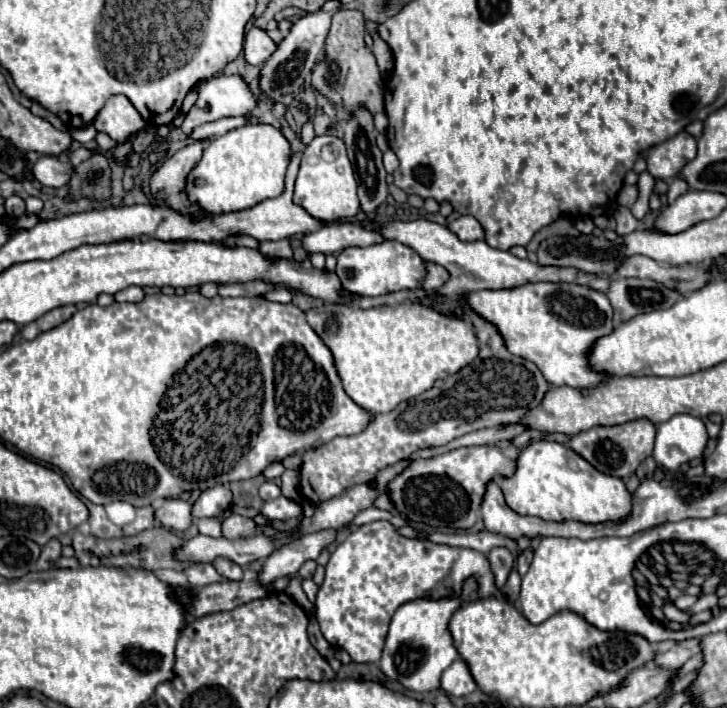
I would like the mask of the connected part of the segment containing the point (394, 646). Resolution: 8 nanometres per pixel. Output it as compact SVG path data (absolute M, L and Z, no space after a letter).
M469 577L463 581L459 595L449 595L441 599L419 597L403 603L395 611L389 627L385 649L381 655L381 671L389 679L399 681L401 685L413 691L437 689L441 681L441 673L459 657L459 651L455 649L451 631L449 631L449 619L461 607L463 601L467 601L477 593L477 589L479 589L477 579Z

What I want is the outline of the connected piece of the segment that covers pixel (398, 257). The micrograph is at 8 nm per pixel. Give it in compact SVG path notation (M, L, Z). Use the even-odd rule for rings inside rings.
M383 241L369 247L347 247L337 257L337 275L343 287L357 295L377 297L401 289L419 289L425 279L425 261L411 247L399 241Z

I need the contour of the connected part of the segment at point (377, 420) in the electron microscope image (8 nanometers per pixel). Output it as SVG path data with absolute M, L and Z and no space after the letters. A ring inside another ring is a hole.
M473 311L467 313L467 319L475 327L479 355L461 371L449 375L441 389L433 387L419 397L399 403L389 413L373 415L361 433L331 439L329 443L303 455L299 491L303 491L311 503L319 505L353 485L373 479L377 471L405 459L417 449L445 445L447 441L477 429L517 423L529 407L537 407L537 403L541 403L541 395L545 395L551 387L541 371L537 371L533 363L511 355L491 323L477 319Z

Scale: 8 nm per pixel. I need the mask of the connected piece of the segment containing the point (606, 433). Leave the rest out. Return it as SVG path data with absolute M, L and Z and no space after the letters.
M635 419L621 425L591 427L587 431L581 431L575 437L571 437L569 447L577 451L581 457L585 457L601 473L627 479L635 473L639 463L651 455L653 443L655 443L655 425L649 419Z

